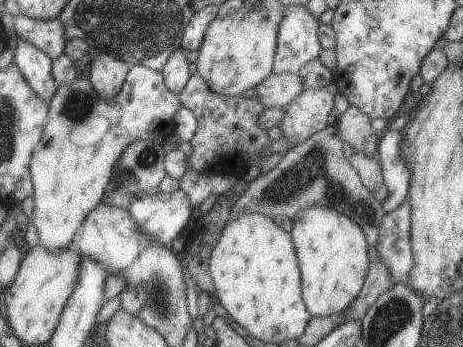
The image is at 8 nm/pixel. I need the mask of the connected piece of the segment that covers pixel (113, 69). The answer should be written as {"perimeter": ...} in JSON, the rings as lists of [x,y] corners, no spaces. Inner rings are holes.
{"perimeter":[[[100,53],[91,62],[89,81],[103,99],[117,95],[126,80],[129,65],[110,53]]]}

